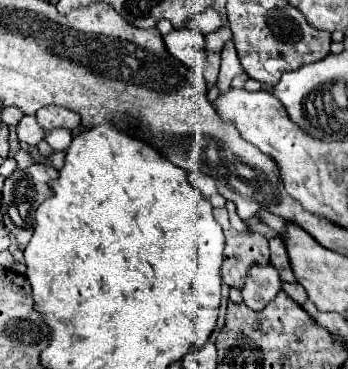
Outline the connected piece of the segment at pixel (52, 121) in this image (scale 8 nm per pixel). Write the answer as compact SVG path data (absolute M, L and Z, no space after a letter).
M44 106L36 112L36 118L44 130L52 130L52 128L76 130L76 128L80 128L80 116L74 110L68 110L64 106Z

